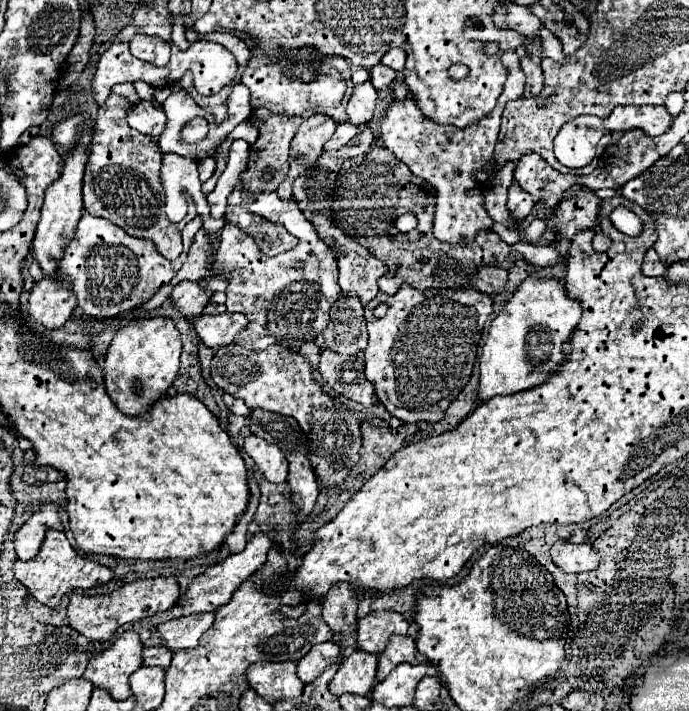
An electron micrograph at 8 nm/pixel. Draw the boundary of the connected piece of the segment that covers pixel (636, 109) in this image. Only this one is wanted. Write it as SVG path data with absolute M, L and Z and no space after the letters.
M616 106L606 118L610 132L626 132L632 128L644 130L648 136L660 136L672 124L664 106Z

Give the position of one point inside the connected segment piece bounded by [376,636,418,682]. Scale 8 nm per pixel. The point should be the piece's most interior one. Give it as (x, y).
(400, 649)

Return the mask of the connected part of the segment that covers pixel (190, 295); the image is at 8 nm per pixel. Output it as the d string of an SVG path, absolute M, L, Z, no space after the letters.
M182 280L180 284L174 286L172 300L178 306L178 310L186 316L186 320L192 322L194 318L200 316L212 294L214 294L212 290L204 290L202 286L198 286L198 282Z

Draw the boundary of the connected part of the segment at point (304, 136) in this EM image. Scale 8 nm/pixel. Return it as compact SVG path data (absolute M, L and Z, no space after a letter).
M312 114L298 126L290 142L290 172L284 180L286 186L276 188L280 198L292 200L292 186L288 186L288 182L292 182L296 174L300 174L300 170L306 170L308 166L312 166L312 162L316 162L316 158L322 154L322 144L334 134L334 130L336 122L332 122L332 118L326 114Z

